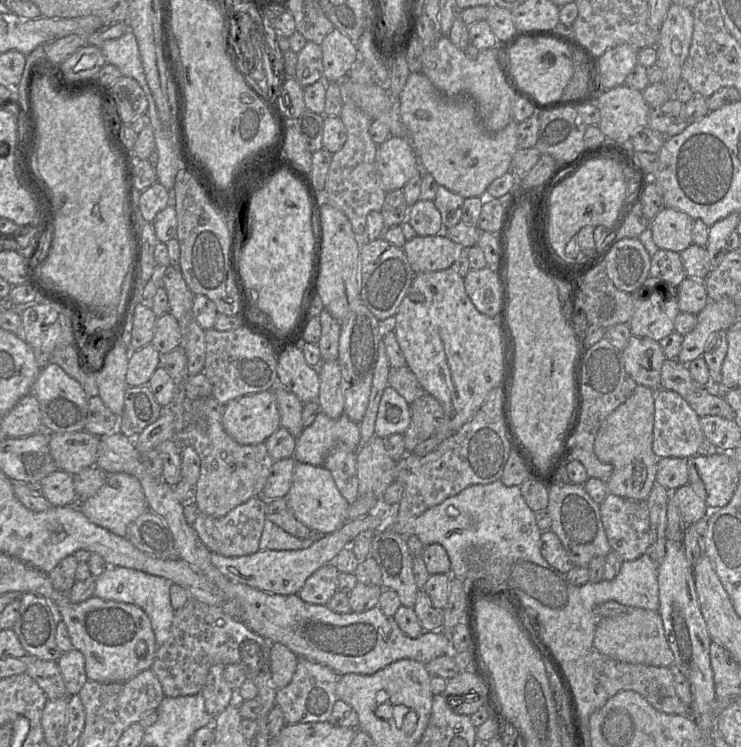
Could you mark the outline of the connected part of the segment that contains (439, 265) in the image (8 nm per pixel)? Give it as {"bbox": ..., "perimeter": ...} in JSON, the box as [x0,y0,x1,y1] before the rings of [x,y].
{"bbox":[402,233,462,274],"perimeter":[[[443,233],[434,236],[417,235],[402,247],[415,274],[450,268],[462,248]]]}

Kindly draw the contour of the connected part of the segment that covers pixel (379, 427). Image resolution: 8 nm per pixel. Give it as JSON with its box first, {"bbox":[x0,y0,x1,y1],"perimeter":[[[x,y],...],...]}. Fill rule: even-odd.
{"bbox":[375,385,410,438],"perimeter":[[[388,385],[380,400],[375,423],[375,436],[387,438],[392,434],[404,434],[410,424],[410,404]]]}

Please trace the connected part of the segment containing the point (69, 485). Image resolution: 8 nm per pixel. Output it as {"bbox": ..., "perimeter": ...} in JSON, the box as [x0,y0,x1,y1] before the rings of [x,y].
{"bbox":[40,470,79,506],"perimeter":[[[56,470],[40,482],[42,495],[51,506],[74,506],[79,499],[75,492],[73,475]]]}

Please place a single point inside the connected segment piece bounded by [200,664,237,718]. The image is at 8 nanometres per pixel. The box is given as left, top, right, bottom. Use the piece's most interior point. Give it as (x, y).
(218, 695)

